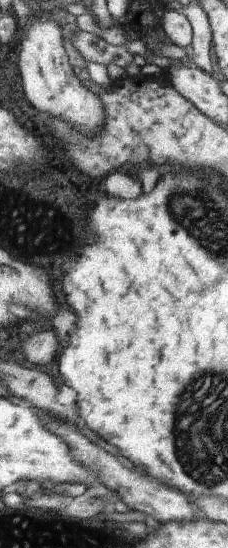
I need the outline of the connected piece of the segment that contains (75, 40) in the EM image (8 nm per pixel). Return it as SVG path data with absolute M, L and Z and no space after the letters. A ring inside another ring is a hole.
M74 29L70 44L84 61L94 61L100 65L113 63L123 70L125 66L132 63L132 56L124 45L117 47L108 44L94 33Z

